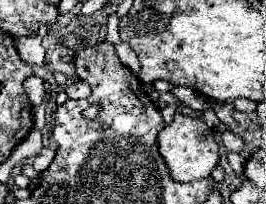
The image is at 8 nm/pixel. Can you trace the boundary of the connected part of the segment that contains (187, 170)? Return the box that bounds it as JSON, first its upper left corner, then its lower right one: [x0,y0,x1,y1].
[158,112,220,182]

